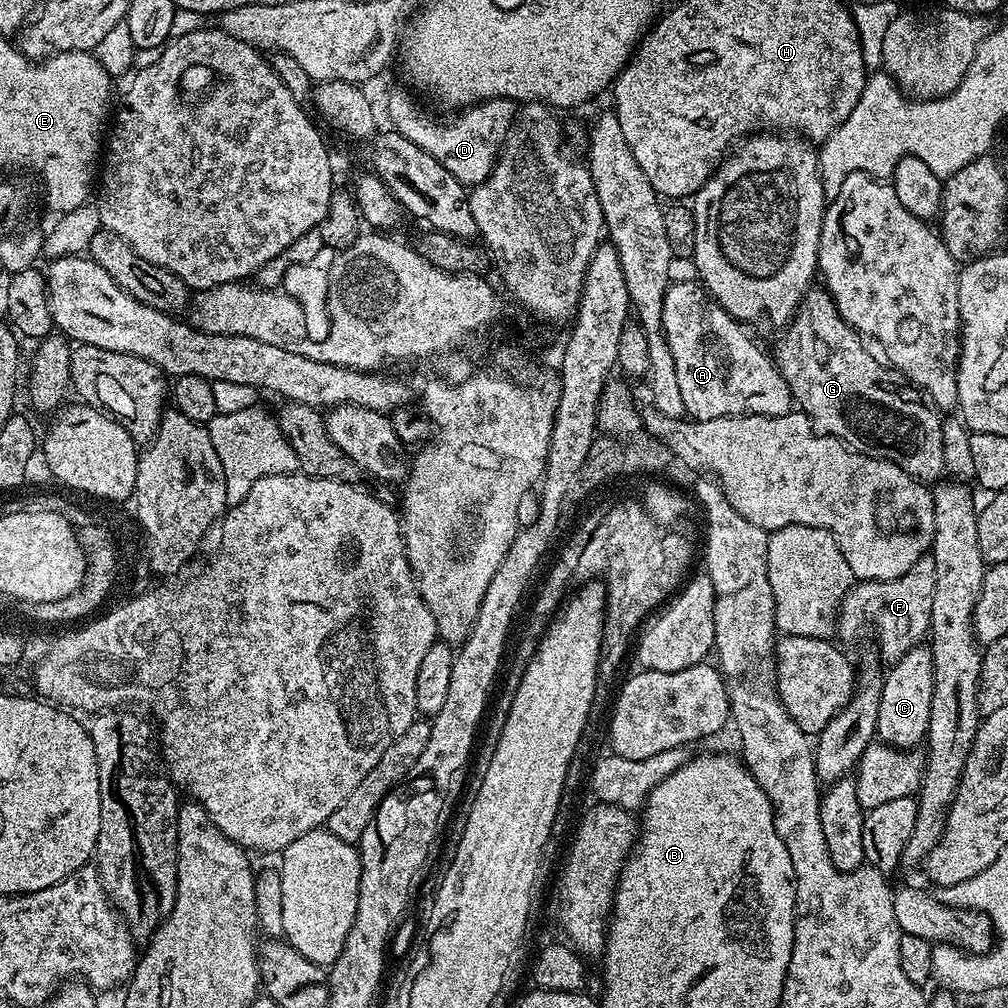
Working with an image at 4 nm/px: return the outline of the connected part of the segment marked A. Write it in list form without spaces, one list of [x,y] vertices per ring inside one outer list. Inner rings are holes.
[[[680,280],[672,282],[665,290],[664,305],[662,306],[662,326],[665,332],[666,342],[669,344],[670,354],[674,358],[674,367],[677,370],[678,385],[682,392],[682,401],[685,403],[685,410],[693,421],[713,420],[714,418],[722,418],[723,416],[784,416],[787,412],[793,411],[794,401],[792,391],[788,389],[788,384],[784,380],[779,368],[776,367],[773,357],[768,356],[747,336],[745,325],[741,321],[735,320],[725,308],[721,308],[715,303],[707,291],[699,283],[691,284],[688,280]]]

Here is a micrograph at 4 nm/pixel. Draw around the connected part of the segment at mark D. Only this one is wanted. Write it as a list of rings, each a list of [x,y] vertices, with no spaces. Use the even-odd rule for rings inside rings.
[[[407,87],[404,88],[396,88],[388,96],[388,120],[392,123],[389,125],[395,132],[402,134],[402,138],[410,138],[410,142],[414,142],[414,146],[422,146],[422,150],[426,150],[426,154],[434,154],[434,158],[438,158],[438,162],[442,162],[442,166],[446,166],[446,170],[450,170],[450,174],[454,174],[454,178],[458,178],[458,182],[462,182],[465,186],[481,184],[491,174],[492,168],[496,164],[496,157],[499,156],[500,150],[504,146],[504,139],[508,137],[508,131],[512,128],[518,115],[517,101],[503,98],[481,100],[478,104],[469,104],[448,114],[452,116],[435,116],[434,113],[427,112],[411,96],[413,93]]]

